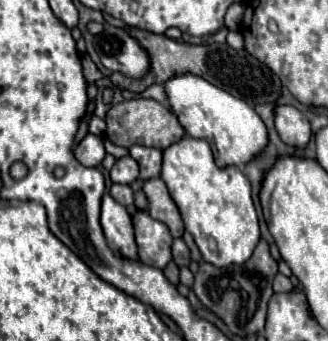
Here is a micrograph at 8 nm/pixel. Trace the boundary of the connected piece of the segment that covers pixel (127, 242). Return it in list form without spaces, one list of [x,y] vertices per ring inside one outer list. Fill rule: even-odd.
[[[108,193],[102,197],[102,215],[100,223],[108,241],[108,247],[118,251],[126,259],[138,259],[138,247],[134,241],[132,219],[124,205],[118,205]]]

